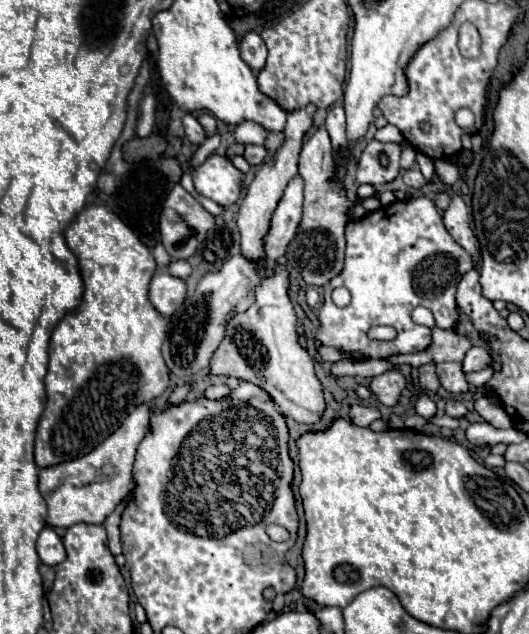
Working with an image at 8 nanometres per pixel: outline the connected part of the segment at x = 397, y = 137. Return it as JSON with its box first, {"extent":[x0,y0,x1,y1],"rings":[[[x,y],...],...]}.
{"extent":[375,124,403,144],"rings":[[[387,124],[385,128],[381,128],[381,130],[375,132],[375,140],[379,140],[379,142],[397,142],[397,144],[401,144],[403,136],[401,136],[399,128],[395,128],[393,124]]]}

